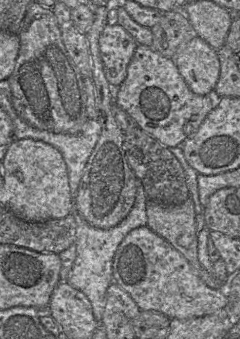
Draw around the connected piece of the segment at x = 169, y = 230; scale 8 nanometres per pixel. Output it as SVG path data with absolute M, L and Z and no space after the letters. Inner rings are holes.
M190 196L178 205L164 205L148 199L146 213L147 226L177 249L207 286L224 289L224 282L207 271L198 260L196 212Z

